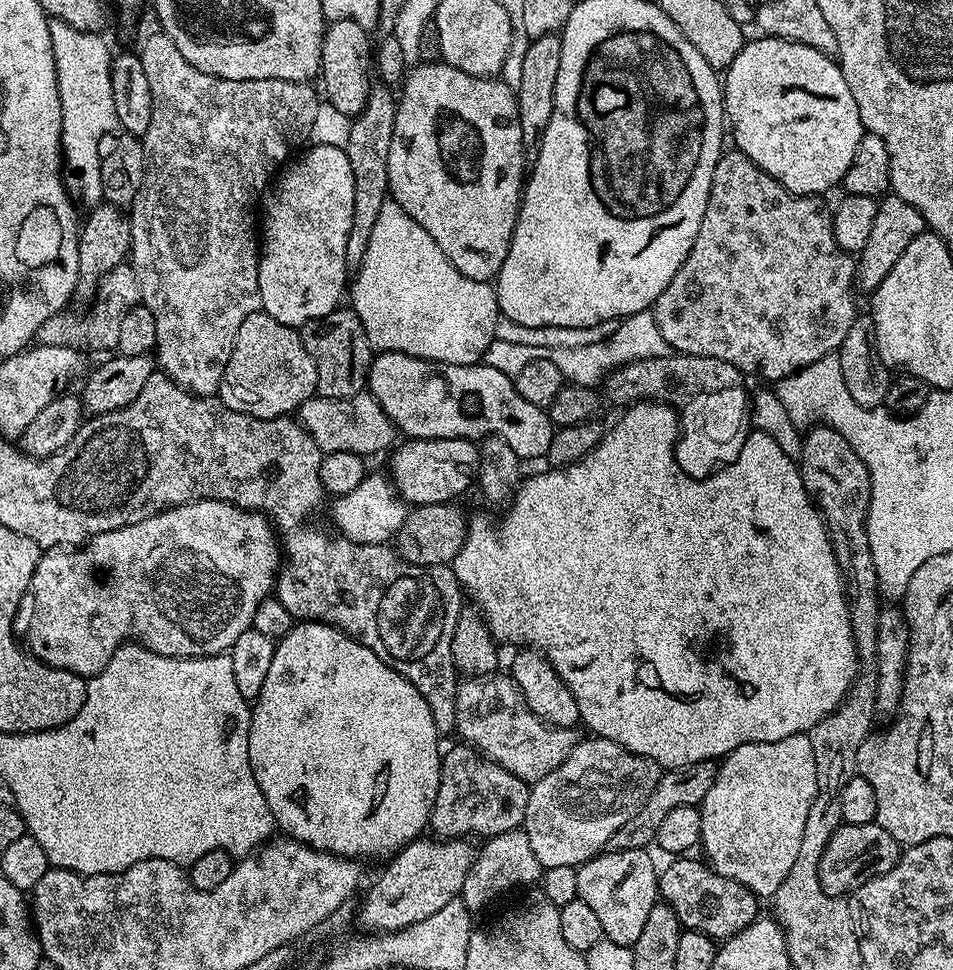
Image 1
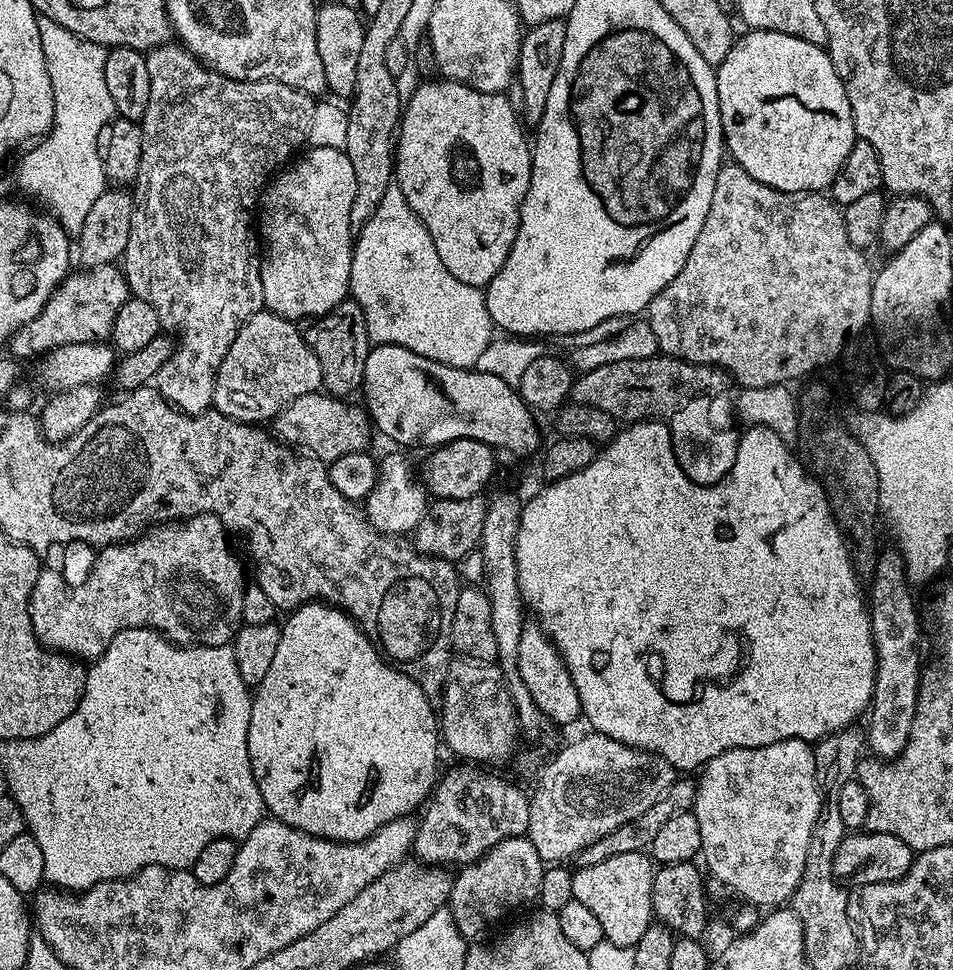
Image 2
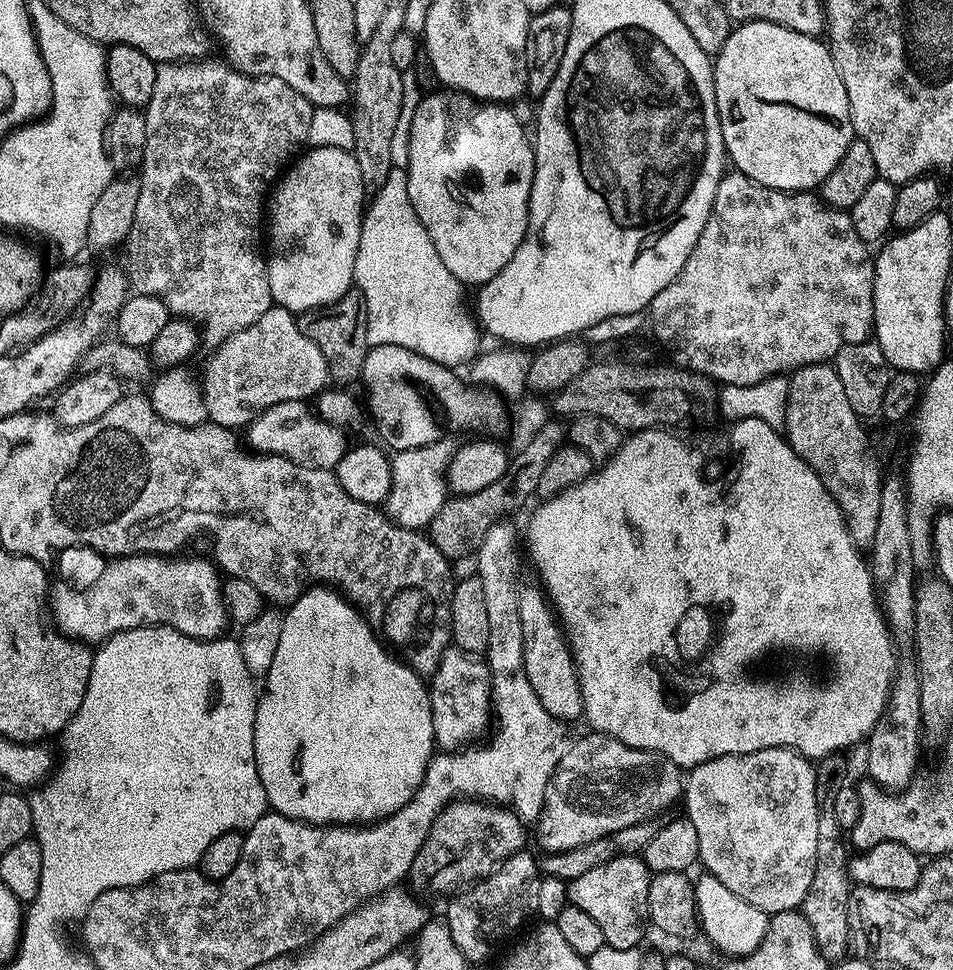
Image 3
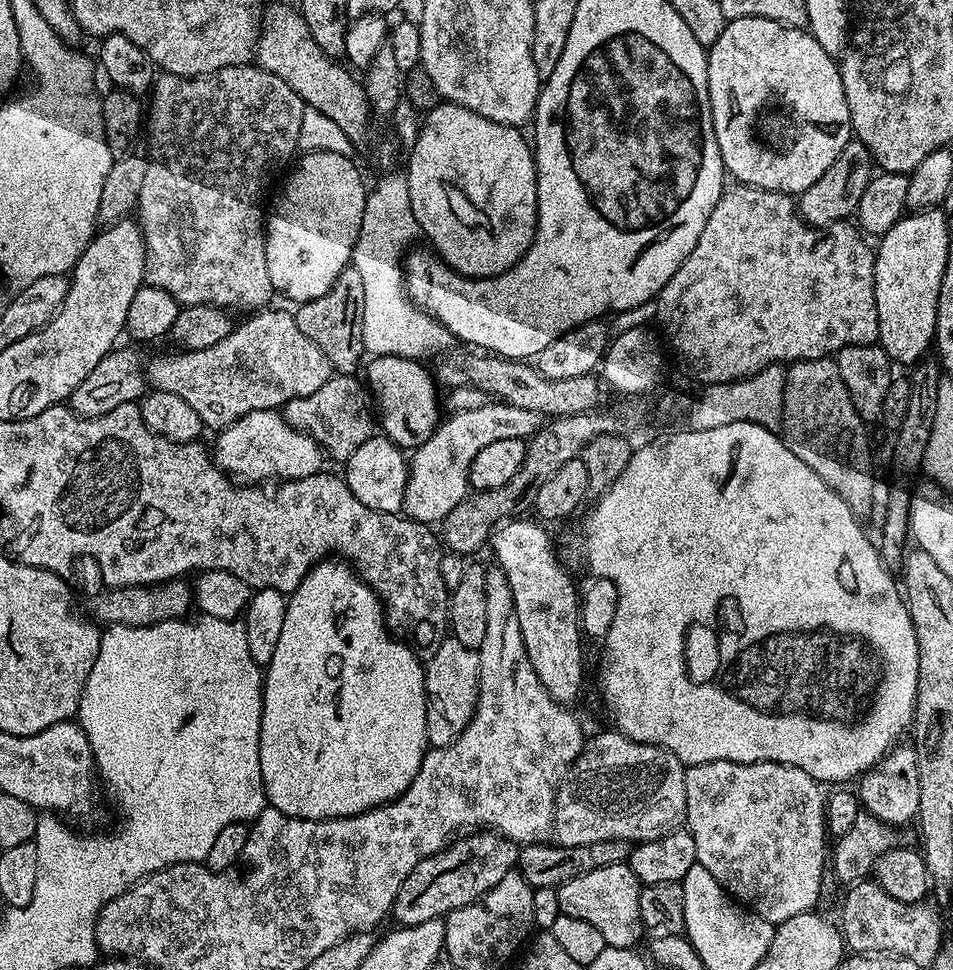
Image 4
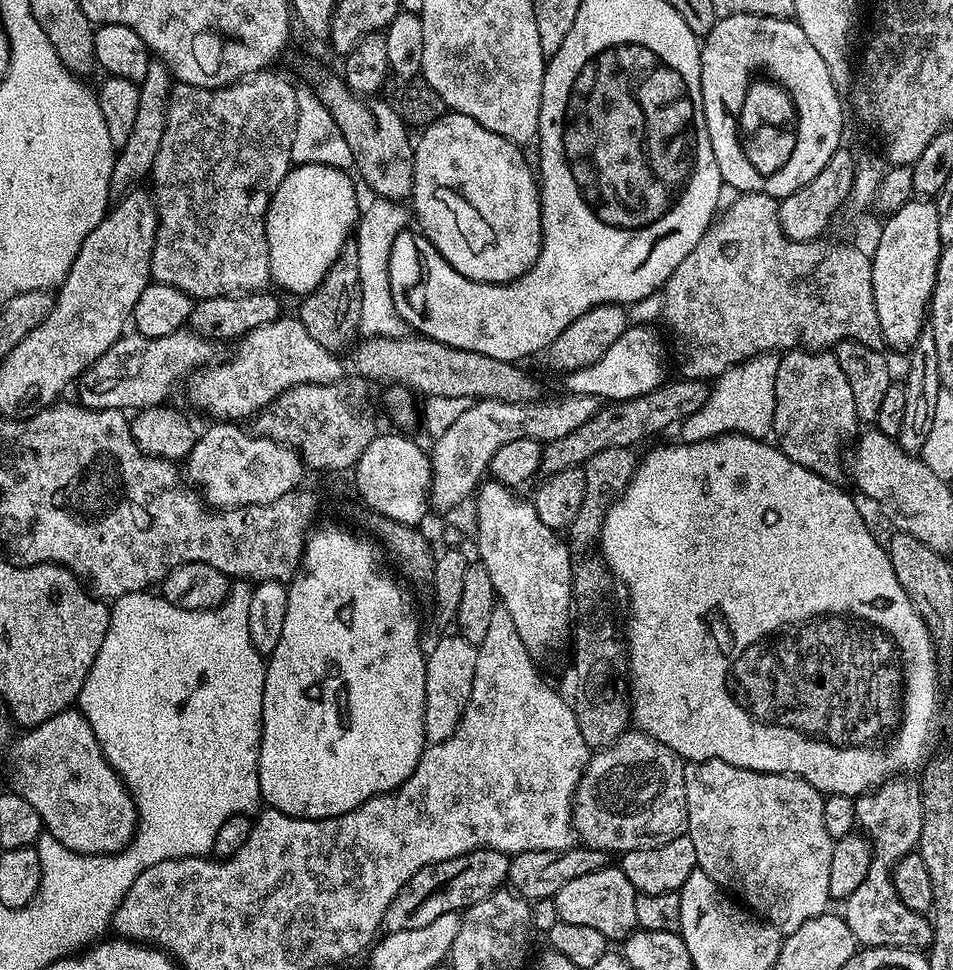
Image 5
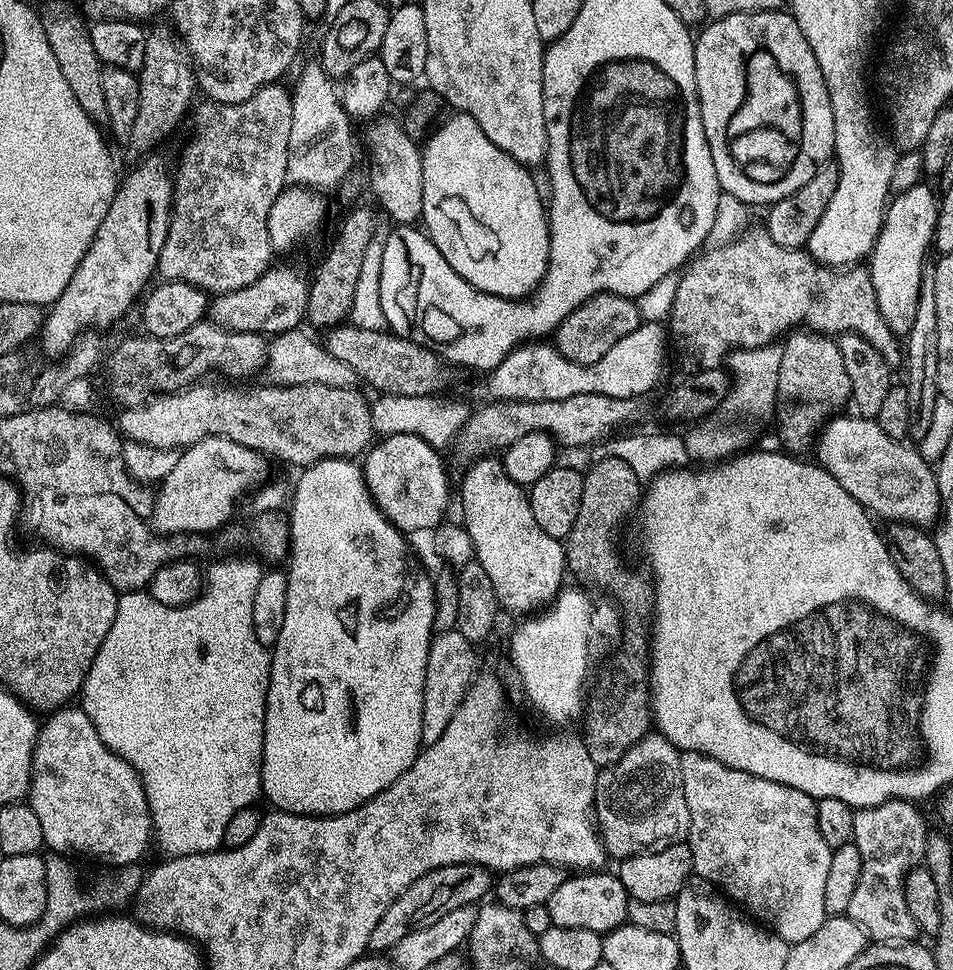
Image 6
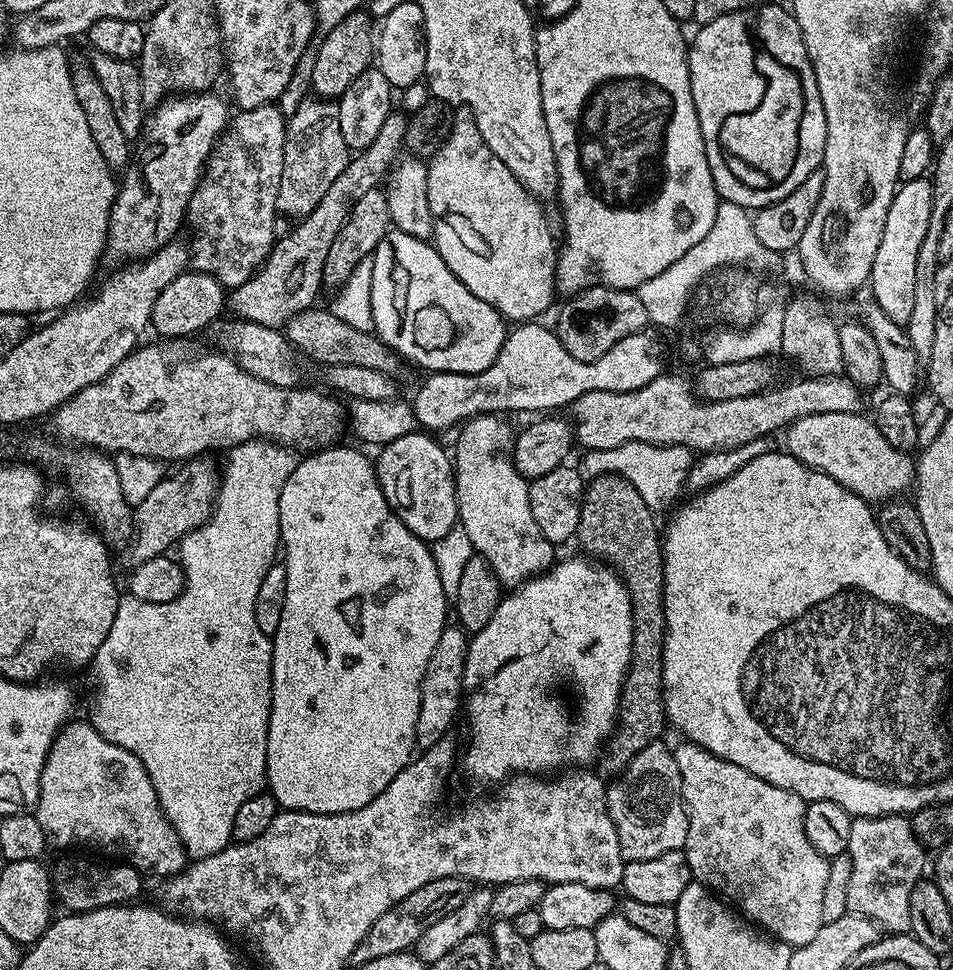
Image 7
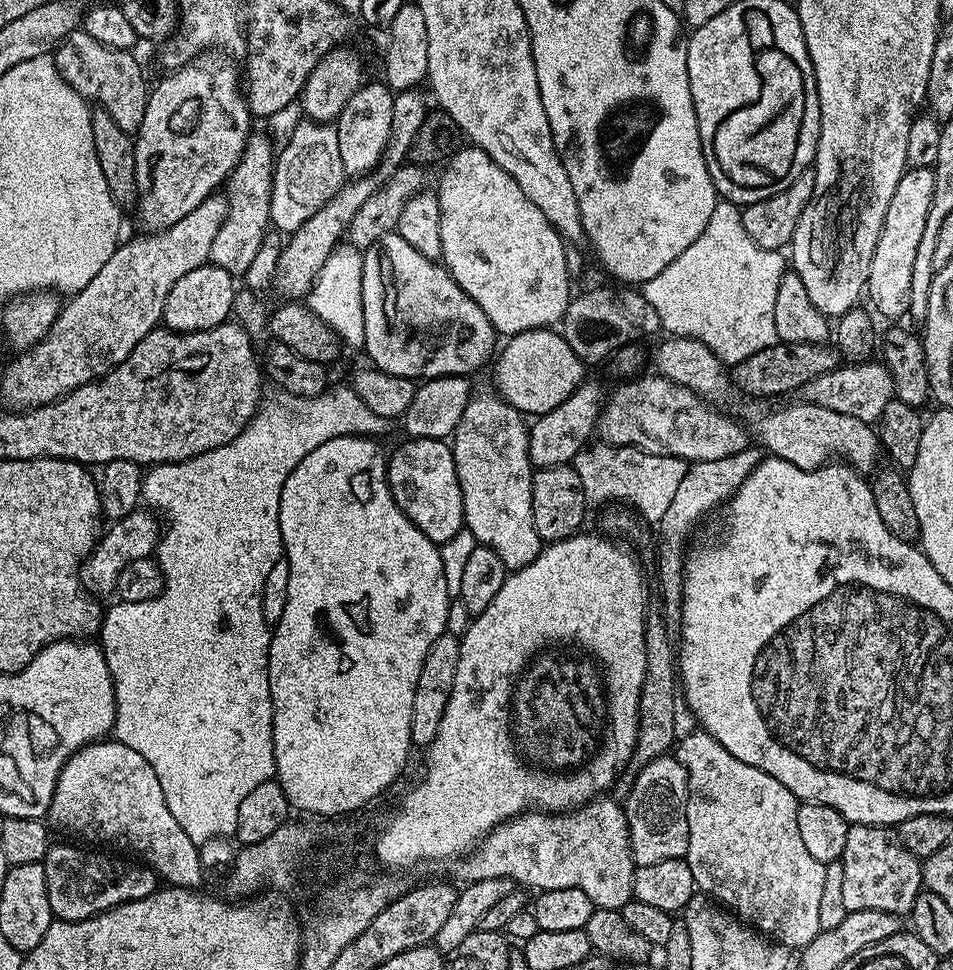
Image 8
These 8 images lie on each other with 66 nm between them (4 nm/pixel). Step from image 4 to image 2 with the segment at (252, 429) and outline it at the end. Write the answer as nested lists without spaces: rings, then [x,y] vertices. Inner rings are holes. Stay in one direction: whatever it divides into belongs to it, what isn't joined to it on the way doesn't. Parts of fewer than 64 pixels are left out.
[[[323,390],[302,394],[302,398],[294,398],[294,402],[287,404],[274,417],[275,435],[283,443],[300,450],[307,449],[311,455],[325,462],[342,458],[342,454],[365,451],[374,437],[374,425],[359,403],[348,403],[352,402],[339,396],[330,396]]]

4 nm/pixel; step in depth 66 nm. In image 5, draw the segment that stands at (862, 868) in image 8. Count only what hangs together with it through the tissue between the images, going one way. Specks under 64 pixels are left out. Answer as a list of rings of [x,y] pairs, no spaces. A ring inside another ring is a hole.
[[[901,774],[890,776],[884,783],[875,788],[871,794],[855,797],[856,823],[859,831],[868,837],[872,844],[872,861],[867,878],[850,894],[850,898],[843,901],[842,915],[846,926],[850,926],[850,934],[854,934],[857,945],[865,948],[915,948],[927,949],[932,942],[932,926],[929,919],[916,911],[910,910],[904,902],[898,898],[898,894],[892,885],[892,871],[903,856],[917,851],[922,834],[922,818],[924,807],[920,797],[919,783],[911,775]]]

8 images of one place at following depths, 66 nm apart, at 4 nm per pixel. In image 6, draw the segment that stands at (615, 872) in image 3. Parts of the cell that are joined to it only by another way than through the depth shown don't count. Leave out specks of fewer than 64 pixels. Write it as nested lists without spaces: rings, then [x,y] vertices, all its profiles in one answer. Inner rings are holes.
[[[584,870],[564,879],[562,886],[550,894],[547,906],[552,926],[570,926],[605,934],[627,921],[628,902],[626,886],[622,886],[619,875],[612,873],[611,876],[608,870]]]

